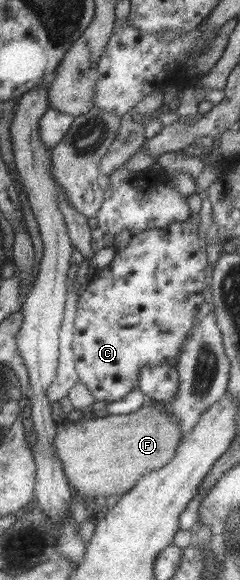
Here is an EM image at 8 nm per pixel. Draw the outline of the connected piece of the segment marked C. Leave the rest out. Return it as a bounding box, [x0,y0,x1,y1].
[71,216,207,403]

